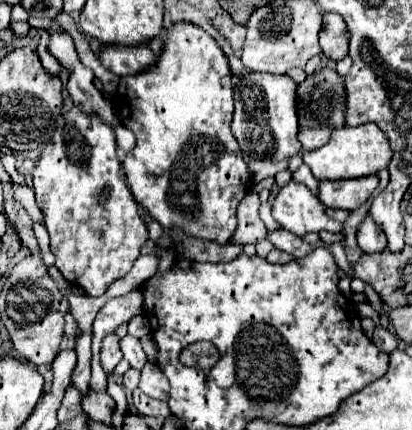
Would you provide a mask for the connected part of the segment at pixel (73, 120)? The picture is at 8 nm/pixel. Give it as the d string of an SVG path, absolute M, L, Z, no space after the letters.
M76 107L62 113L64 127L56 129L52 143L46 145L34 169L36 205L44 213L44 223L50 233L50 251L56 257L56 267L66 281L84 289L90 297L100 297L116 279L124 277L140 255L142 243L148 239L144 221L138 215L138 203L124 181L122 165L116 153L116 137L106 123L82 115Z

